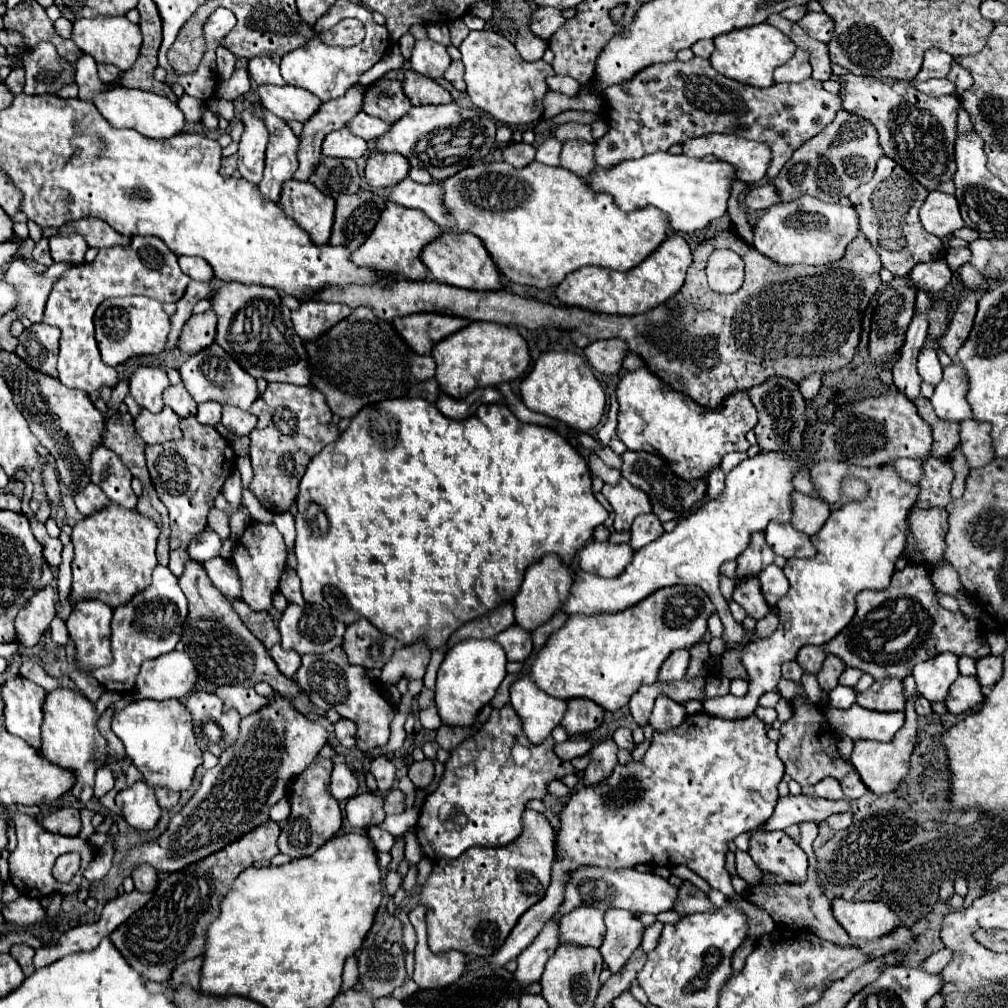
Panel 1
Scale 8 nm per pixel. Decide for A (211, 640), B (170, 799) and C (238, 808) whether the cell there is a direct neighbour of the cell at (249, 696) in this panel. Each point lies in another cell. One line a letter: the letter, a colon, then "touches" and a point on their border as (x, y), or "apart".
A: touches (235, 684)
B: apart
C: touches (257, 710)

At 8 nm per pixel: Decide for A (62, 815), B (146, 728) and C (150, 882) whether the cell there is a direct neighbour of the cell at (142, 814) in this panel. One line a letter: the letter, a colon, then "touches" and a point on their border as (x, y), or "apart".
A: apart
B: touches (147, 784)
C: apart

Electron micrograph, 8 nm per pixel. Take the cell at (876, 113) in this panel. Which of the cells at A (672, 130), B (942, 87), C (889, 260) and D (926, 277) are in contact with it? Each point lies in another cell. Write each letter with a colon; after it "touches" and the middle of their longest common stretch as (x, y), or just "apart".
A: touches (841, 101)
B: touches (928, 94)
C: touches (908, 172)
D: apart

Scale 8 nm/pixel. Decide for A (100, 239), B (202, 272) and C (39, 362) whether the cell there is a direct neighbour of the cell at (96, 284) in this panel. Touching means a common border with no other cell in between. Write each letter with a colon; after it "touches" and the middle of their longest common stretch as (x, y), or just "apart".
A: touches (116, 246)
B: touches (182, 270)
C: touches (58, 344)

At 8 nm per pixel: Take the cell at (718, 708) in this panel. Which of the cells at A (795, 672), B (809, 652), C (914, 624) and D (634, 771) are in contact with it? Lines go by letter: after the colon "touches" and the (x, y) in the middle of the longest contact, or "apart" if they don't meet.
A: touches (783, 663)
B: touches (805, 645)
C: touches (855, 605)
D: touches (727, 719)

